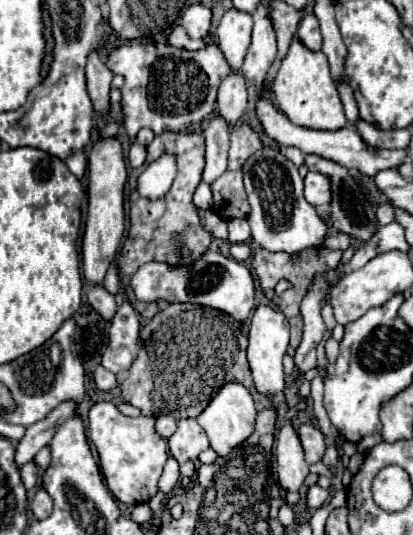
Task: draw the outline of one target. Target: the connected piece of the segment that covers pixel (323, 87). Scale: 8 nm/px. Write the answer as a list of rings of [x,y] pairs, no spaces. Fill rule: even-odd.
[[[293,39],[287,57],[281,61],[277,77],[273,81],[273,93],[275,93],[275,101],[279,103],[279,109],[295,125],[309,129],[325,129],[325,131],[337,131],[347,125],[343,103],[331,79],[325,53],[307,49],[299,39]]]

